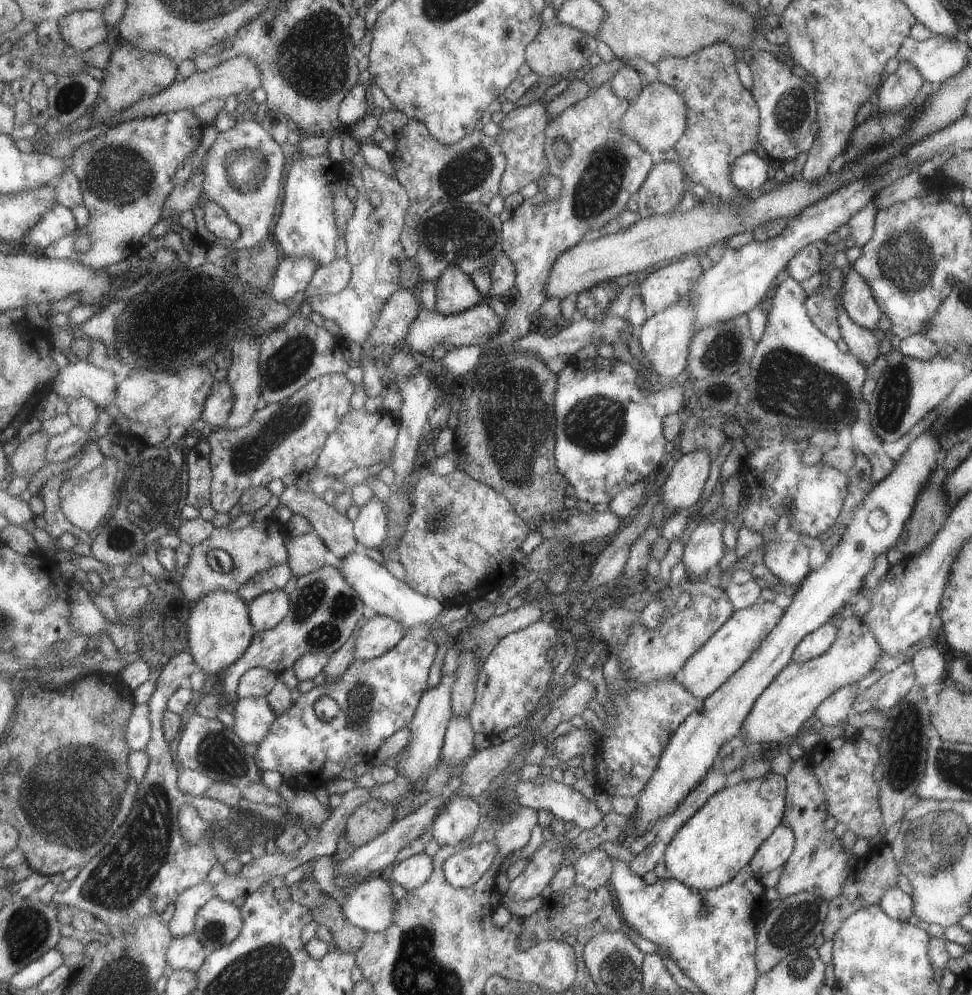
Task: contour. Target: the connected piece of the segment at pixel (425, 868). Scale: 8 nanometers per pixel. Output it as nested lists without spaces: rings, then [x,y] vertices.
[[[421,852],[417,856],[401,862],[399,866],[395,866],[391,882],[399,884],[401,888],[405,888],[409,892],[409,890],[419,890],[425,882],[429,882],[429,878],[433,874],[435,874],[435,858]]]

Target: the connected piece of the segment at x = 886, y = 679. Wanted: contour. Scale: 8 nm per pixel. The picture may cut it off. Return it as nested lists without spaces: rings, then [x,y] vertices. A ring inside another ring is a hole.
[[[905,662],[897,666],[895,670],[881,674],[879,680],[875,680],[869,688],[859,692],[851,704],[853,714],[863,714],[869,710],[887,712],[899,704],[899,700],[913,688],[915,672],[913,664]]]

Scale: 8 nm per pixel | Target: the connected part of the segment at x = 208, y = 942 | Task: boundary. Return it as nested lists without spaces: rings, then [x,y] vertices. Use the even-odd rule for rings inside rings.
[[[213,898],[199,910],[195,916],[195,936],[201,938],[201,944],[215,952],[227,944],[231,944],[243,928],[243,912],[231,904],[223,902],[219,898]]]

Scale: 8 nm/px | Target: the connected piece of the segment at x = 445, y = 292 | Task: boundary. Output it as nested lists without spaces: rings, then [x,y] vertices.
[[[451,264],[437,282],[437,314],[457,316],[483,304],[479,288],[463,268]]]

